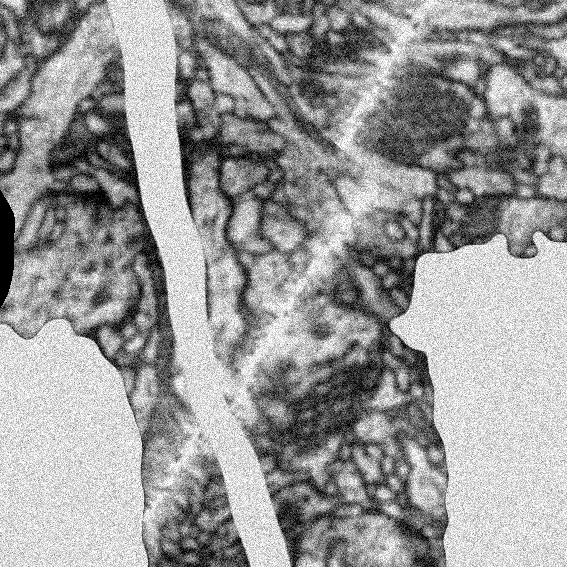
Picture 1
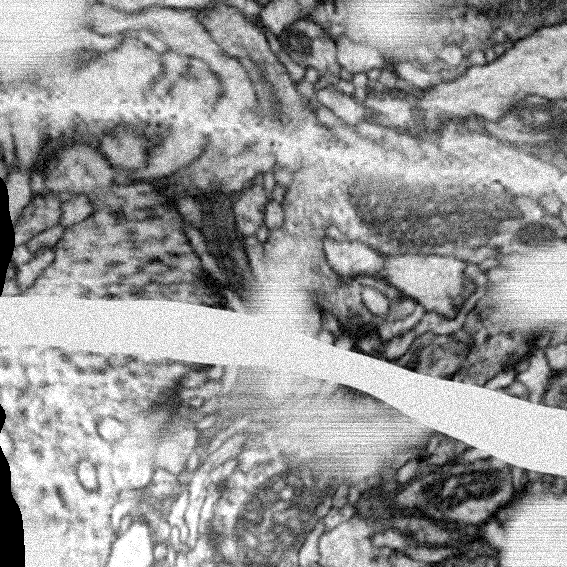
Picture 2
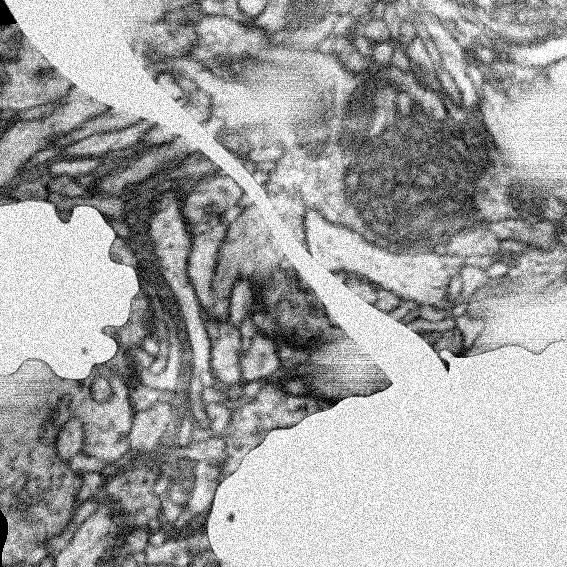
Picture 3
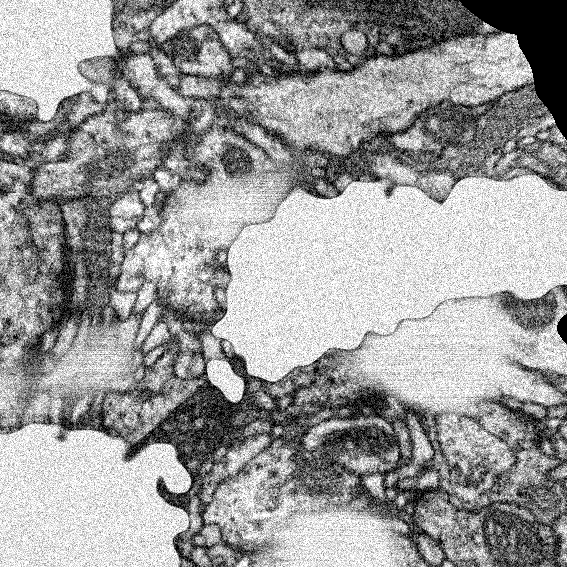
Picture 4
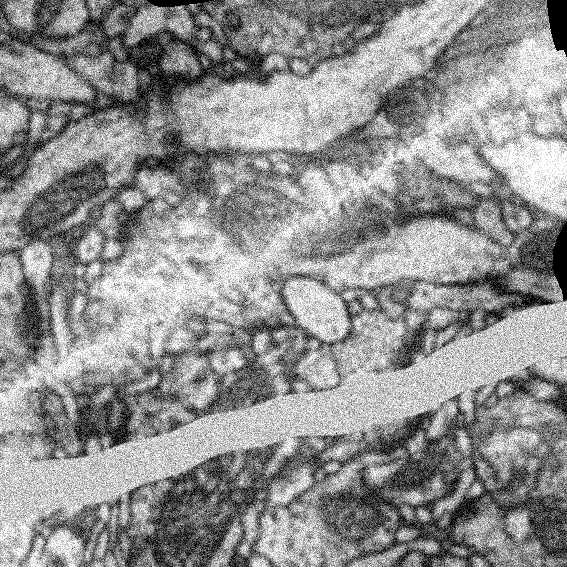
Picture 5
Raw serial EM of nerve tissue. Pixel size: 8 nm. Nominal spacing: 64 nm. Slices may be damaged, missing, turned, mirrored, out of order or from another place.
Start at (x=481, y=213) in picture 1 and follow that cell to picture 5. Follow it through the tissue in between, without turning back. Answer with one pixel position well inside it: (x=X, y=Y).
(x=372, y=363)

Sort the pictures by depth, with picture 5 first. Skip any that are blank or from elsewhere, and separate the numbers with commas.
5, 4, 2, 3, 1

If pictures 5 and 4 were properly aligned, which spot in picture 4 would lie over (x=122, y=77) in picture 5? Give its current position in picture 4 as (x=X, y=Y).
(x=157, y=65)

